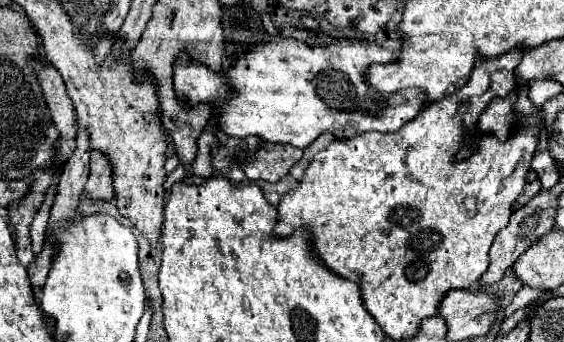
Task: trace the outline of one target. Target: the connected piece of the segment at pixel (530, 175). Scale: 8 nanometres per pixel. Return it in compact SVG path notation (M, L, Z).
M529 170L527 172L527 182L525 182L525 188L523 188L523 192L519 194L519 198L517 198L517 202L514 202L512 205L512 210L516 211L520 208L520 205L527 204L533 196L537 196L541 192L541 184L539 184L539 178L537 178L537 174L533 172L533 170Z

